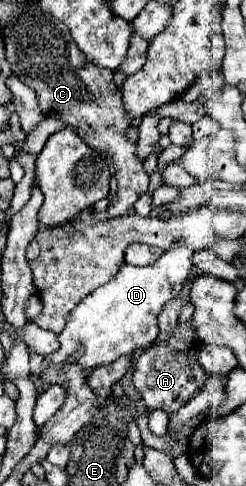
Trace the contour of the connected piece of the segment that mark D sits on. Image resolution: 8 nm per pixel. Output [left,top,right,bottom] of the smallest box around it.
[45,243,193,371]

